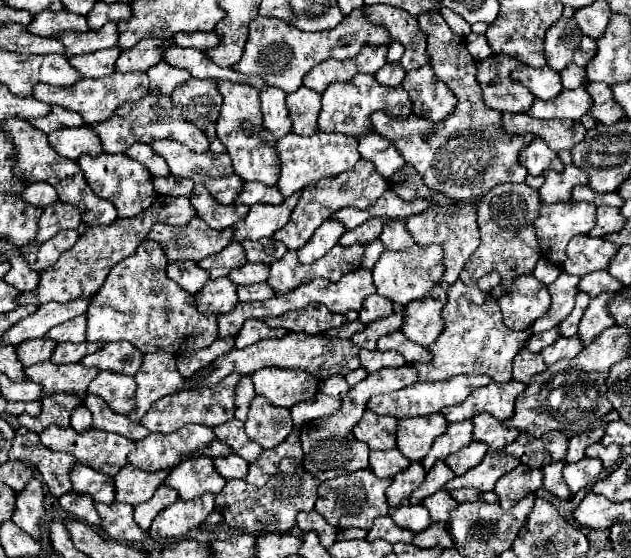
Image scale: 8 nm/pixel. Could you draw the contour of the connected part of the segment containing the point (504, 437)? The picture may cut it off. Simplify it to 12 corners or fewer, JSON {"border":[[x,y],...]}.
{"border":[[493,416],[473,418],[473,440],[491,450],[511,444],[519,432],[503,428]]}

